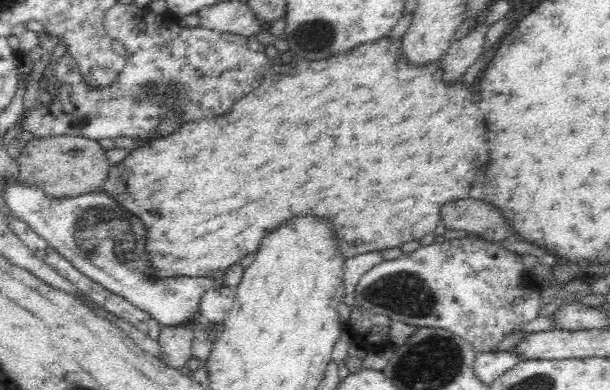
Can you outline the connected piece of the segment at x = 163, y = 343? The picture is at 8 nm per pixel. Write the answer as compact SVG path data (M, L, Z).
M192 323L173 327L161 327L156 341L160 347L160 360L168 367L178 369L186 365L192 355L192 344L197 330Z

